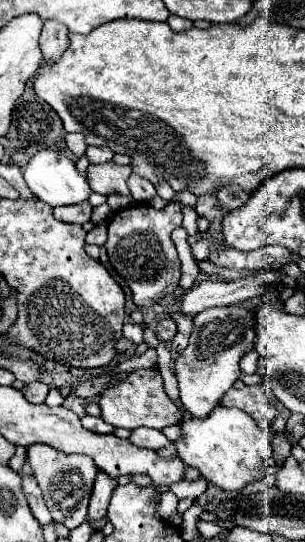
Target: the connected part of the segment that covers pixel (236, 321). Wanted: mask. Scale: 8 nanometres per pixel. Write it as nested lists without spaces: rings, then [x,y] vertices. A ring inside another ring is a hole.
[[[270,288],[270,292],[266,292],[266,296],[262,300],[246,302],[246,304],[240,304],[240,306],[210,308],[210,310],[204,310],[204,312],[194,316],[194,330],[192,330],[192,336],[190,336],[190,344],[174,360],[174,374],[176,374],[176,380],[178,380],[178,388],[180,388],[180,400],[182,400],[184,408],[194,418],[200,418],[200,420],[206,418],[220,404],[226,390],[230,390],[232,384],[238,380],[238,376],[240,376],[238,360],[248,350],[254,350],[254,308],[260,302],[266,302],[266,298],[270,294],[272,294],[272,288]]]

